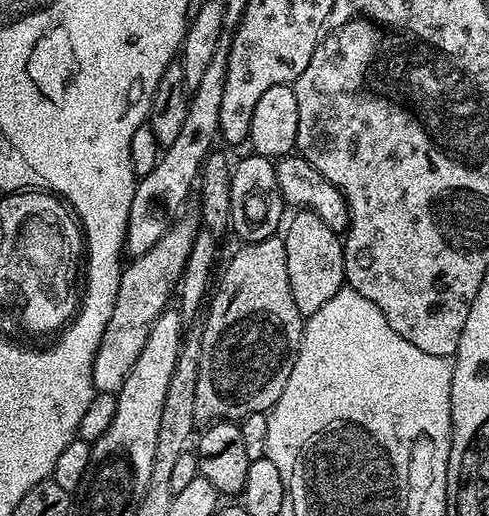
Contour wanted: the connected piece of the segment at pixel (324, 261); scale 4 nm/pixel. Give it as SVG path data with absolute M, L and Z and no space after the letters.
M302 209L295 215L298 216L291 223L289 220L284 227L288 281L292 289L292 301L296 301L296 309L303 317L309 317L316 313L316 309L320 309L320 305L324 305L324 301L332 301L332 297L336 297L336 293L346 283L343 240L339 232L328 229L328 225L320 221L315 211Z

